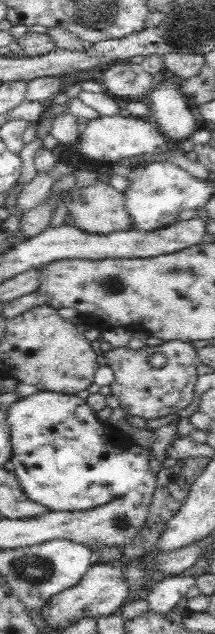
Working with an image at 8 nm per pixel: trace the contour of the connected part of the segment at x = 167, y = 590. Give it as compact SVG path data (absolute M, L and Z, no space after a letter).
M181 574L165 576L149 587L147 595L149 611L155 611L155 614L161 615L176 608L177 603L187 595L195 583L197 583L197 576L181 576Z

